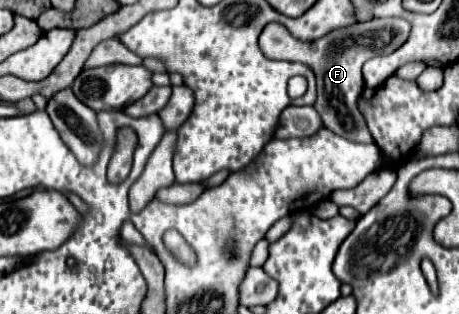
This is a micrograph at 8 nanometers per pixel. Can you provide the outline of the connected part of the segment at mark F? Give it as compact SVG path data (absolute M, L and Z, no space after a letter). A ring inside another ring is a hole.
M381 18L381 20L359 22L349 28L355 28L355 30L333 30L315 42L299 42L289 34L289 30L283 24L271 22L261 32L259 46L263 54L271 60L305 62L315 70L317 100L313 106L319 112L325 128L353 142L373 142L371 132L357 108L357 100L365 88L361 66L365 60L383 52L395 52L403 42L407 42L411 34L411 24L403 18Z

